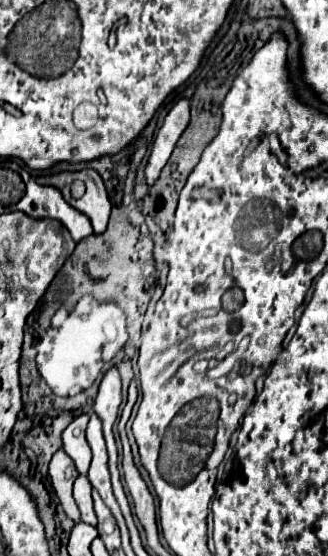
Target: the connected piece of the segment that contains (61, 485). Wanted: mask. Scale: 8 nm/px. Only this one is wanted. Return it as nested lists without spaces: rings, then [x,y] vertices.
[[[63,449],[53,455],[53,459],[49,463],[49,475],[51,475],[51,483],[59,497],[63,511],[67,513],[69,519],[79,523],[81,515],[79,515],[79,509],[75,507],[75,499],[73,499],[73,483],[79,473],[75,471],[73,459]]]

